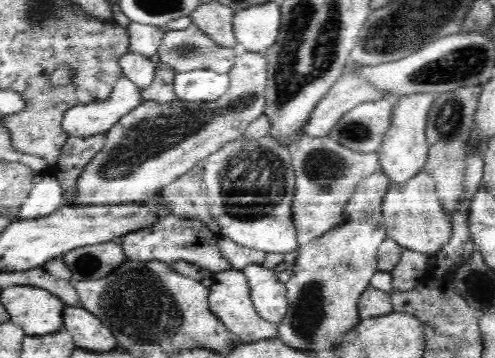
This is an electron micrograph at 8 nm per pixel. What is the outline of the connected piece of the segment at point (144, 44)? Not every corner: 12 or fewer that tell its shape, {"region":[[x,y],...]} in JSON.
{"region":[[129,22],[128,51],[156,57],[166,26]]}

